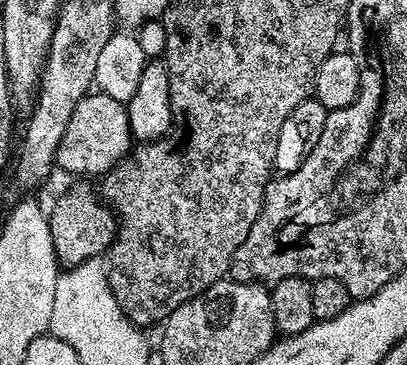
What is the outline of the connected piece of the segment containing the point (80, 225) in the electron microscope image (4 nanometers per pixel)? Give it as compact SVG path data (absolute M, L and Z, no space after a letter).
M72 185L57 199L56 206L50 209L51 238L54 239L56 256L61 266L76 266L99 258L99 253L103 249L105 252L116 240L117 214L105 204L97 190L96 193L88 185Z

